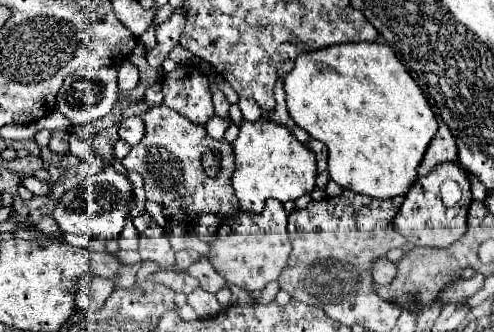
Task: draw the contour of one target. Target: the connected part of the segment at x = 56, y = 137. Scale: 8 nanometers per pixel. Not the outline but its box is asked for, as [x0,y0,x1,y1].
[48,130,68,156]

